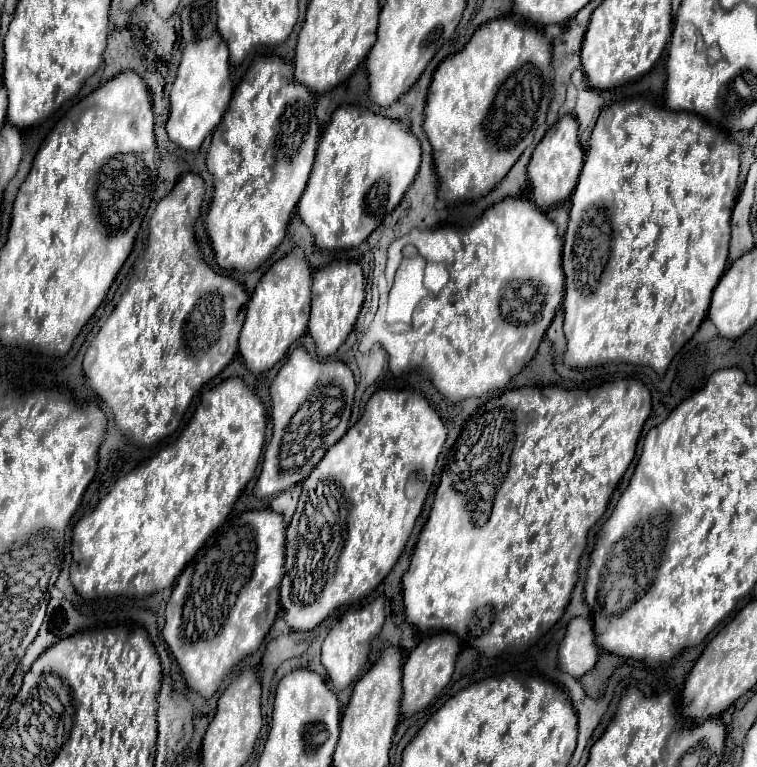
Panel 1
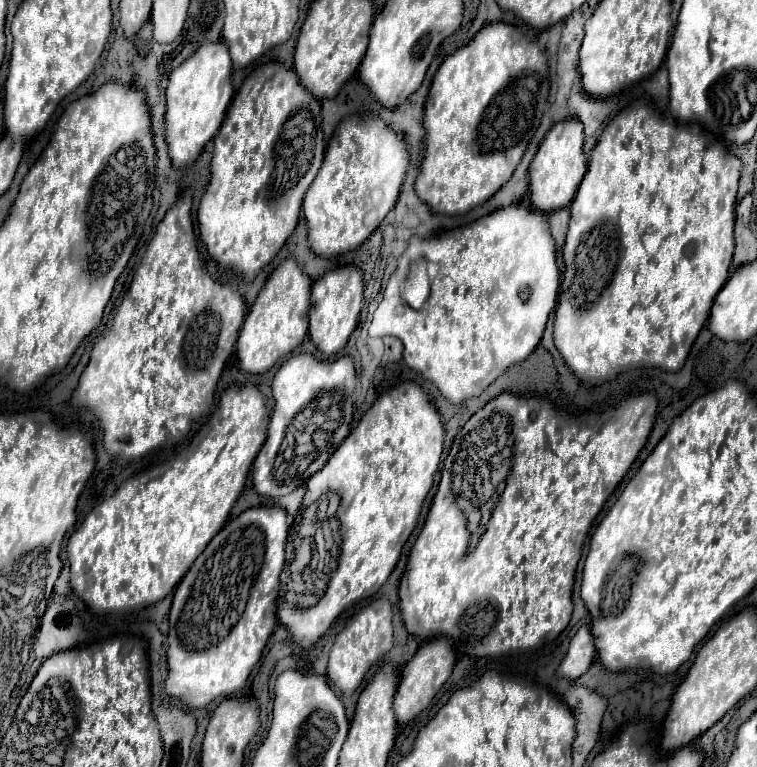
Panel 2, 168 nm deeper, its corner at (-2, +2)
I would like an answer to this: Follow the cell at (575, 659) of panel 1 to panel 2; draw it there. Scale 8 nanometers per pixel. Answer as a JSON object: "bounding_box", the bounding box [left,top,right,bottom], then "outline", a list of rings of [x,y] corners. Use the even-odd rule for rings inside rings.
{"bounding_box":[555,625,595,681],"outline":[[[583,625],[577,631],[577,635],[571,639],[569,651],[567,651],[565,659],[561,661],[561,665],[557,667],[555,675],[563,677],[563,679],[569,679],[569,681],[575,681],[577,677],[581,677],[589,669],[593,659],[595,659],[593,637],[591,637],[589,627]]]}

